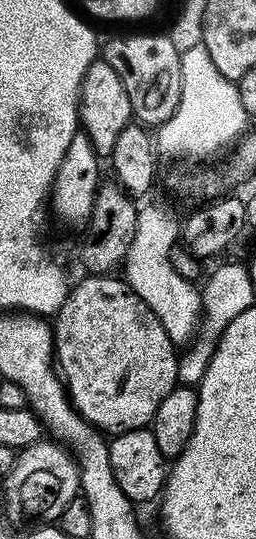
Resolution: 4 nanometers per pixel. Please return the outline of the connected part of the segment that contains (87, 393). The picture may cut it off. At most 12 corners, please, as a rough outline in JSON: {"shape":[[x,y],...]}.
{"shape":[[84,275],[54,315],[72,405],[151,426],[177,346],[127,280]]}

